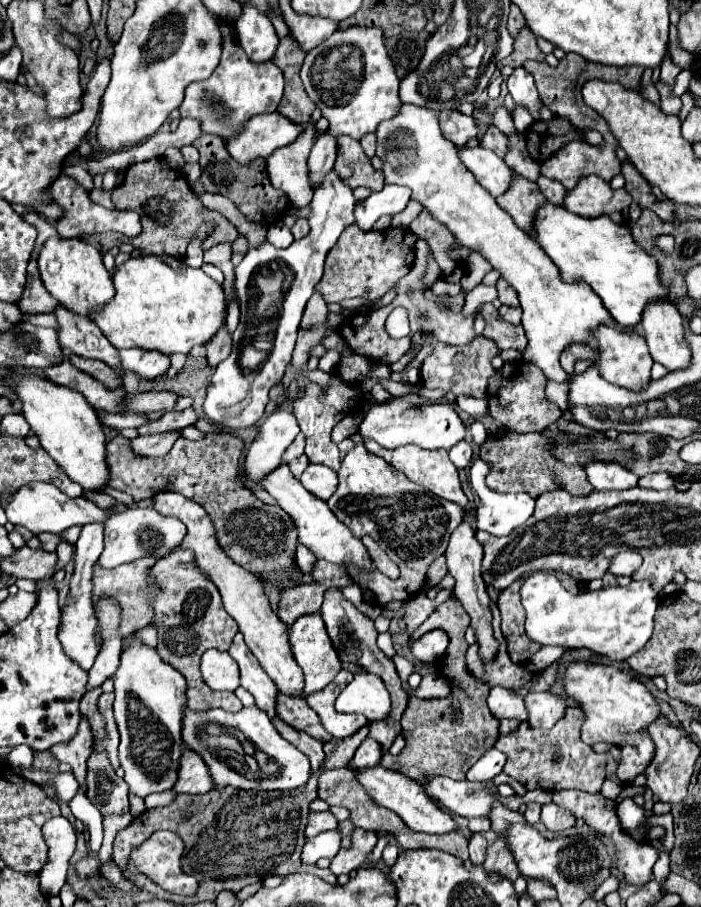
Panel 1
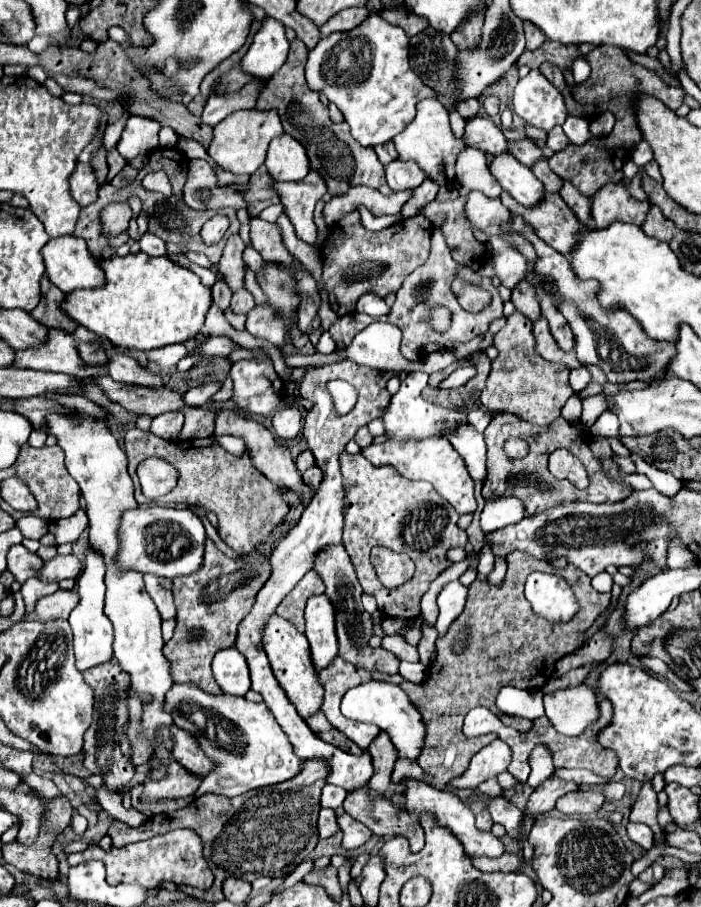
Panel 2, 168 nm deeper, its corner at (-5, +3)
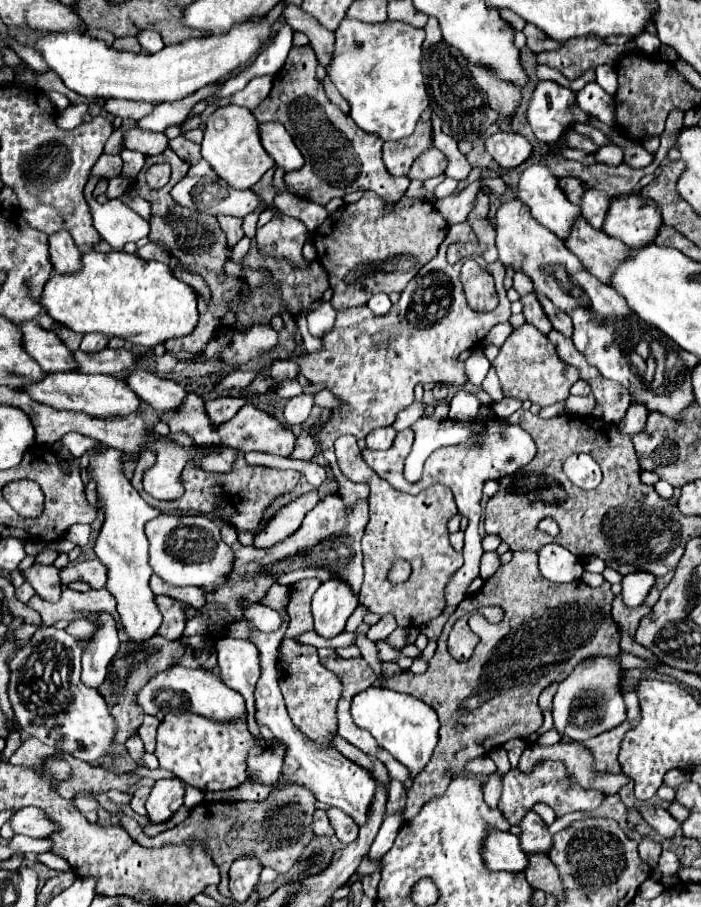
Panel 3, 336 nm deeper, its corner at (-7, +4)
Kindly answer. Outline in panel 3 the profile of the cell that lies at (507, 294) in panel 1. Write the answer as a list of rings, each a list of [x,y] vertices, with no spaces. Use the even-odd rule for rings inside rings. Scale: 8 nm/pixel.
[[[531,292],[531,294],[527,294],[527,296],[521,296],[521,302],[523,302],[523,316],[525,316],[527,324],[535,326],[535,328],[537,328],[539,332],[543,332],[543,334],[551,332],[553,326],[551,326],[549,318],[545,316],[545,312],[543,312],[543,308],[541,308],[541,304],[539,304],[535,292]]]

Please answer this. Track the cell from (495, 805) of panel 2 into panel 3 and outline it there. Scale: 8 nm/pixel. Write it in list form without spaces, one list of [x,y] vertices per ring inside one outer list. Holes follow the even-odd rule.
[[[533,810],[525,814],[519,828],[523,830],[521,848],[527,854],[549,854],[553,844],[553,834],[547,830],[547,824]]]

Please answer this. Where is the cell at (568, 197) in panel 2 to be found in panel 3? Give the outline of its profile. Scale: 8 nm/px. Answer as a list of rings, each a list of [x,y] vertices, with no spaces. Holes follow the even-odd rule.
[[[587,190],[583,194],[583,204],[581,204],[581,210],[583,210],[583,218],[597,230],[601,230],[603,226],[603,220],[607,216],[607,208],[609,208],[609,196],[605,192],[599,192],[599,190]]]

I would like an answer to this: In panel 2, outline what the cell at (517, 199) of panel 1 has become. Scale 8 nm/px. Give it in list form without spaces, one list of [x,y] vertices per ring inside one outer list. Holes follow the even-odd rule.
[[[545,193],[545,197],[533,207],[521,207],[513,197],[501,197],[501,203],[513,213],[523,217],[547,245],[567,255],[575,245],[575,233],[581,229],[575,213],[565,205],[559,193]]]

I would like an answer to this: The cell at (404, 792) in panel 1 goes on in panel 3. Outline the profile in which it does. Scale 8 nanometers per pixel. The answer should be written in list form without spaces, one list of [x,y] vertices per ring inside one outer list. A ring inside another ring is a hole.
[[[501,830],[489,832],[483,846],[483,860],[487,868],[507,872],[523,872],[529,864],[529,856],[519,848],[519,838]]]

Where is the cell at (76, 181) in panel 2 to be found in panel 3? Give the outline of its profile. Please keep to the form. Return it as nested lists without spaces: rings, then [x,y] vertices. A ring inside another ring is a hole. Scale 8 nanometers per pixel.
[[[101,154],[101,158],[93,166],[93,174],[97,174],[97,176],[119,176],[121,174],[121,164],[123,164],[121,156]]]

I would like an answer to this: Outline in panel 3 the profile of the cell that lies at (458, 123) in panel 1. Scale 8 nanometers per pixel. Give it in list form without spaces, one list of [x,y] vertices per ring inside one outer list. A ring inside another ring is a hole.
[[[509,132],[493,134],[491,138],[485,140],[485,148],[495,158],[495,162],[507,170],[517,168],[533,154],[533,146],[529,144],[527,138]]]

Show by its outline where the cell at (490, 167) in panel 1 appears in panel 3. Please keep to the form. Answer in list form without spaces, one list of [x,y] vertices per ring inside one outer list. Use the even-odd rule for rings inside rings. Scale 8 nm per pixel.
[[[533,164],[529,166],[519,180],[517,186],[517,196],[521,198],[521,202],[525,202],[531,208],[531,216],[543,224],[545,228],[549,228],[553,234],[557,234],[561,240],[567,238],[567,234],[571,234],[571,228],[575,224],[577,218],[581,218],[581,208],[571,204],[565,196],[563,190],[559,188],[559,178],[551,174],[551,170],[547,166],[541,164]]]

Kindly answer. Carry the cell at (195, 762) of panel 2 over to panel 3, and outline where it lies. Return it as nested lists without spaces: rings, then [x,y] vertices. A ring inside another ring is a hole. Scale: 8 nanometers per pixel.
[[[195,712],[167,714],[157,732],[155,756],[161,768],[173,770],[177,778],[199,790],[231,790],[247,780],[247,754],[255,746],[255,738],[247,730],[247,714],[235,720],[207,720]]]

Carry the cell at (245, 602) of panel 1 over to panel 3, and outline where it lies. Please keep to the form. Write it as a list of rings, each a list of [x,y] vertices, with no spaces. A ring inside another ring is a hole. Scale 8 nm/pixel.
[[[291,638],[283,640],[281,656],[279,656],[279,686],[283,690],[283,698],[289,710],[291,720],[295,726],[315,740],[317,744],[331,746],[333,736],[337,736],[337,720],[335,720],[335,708],[339,702],[339,696],[343,692],[339,676],[329,672],[317,656],[315,646],[303,646]]]

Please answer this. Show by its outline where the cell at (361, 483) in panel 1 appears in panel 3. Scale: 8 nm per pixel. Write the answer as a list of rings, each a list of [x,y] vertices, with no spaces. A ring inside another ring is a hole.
[[[341,436],[335,442],[335,454],[337,454],[337,462],[343,470],[343,474],[353,480],[353,482],[367,482],[371,486],[371,494],[369,494],[369,524],[365,528],[363,534],[363,568],[365,568],[365,580],[359,592],[359,602],[379,614],[393,614],[397,618],[397,624],[403,628],[423,628],[429,620],[437,618],[443,610],[445,610],[445,586],[449,584],[451,576],[463,566],[463,554],[453,550],[453,546],[449,544],[449,532],[447,532],[447,522],[453,514],[457,514],[457,506],[455,506],[455,498],[453,492],[447,490],[447,486],[443,484],[433,484],[427,490],[419,492],[417,496],[405,494],[395,490],[387,480],[383,480],[381,476],[377,476],[377,472],[373,468],[367,466],[367,462],[361,456],[361,450],[357,446],[357,438],[355,436]],[[395,560],[407,560],[411,564],[411,576],[407,582],[403,584],[393,584],[389,582],[389,570],[393,566]]]

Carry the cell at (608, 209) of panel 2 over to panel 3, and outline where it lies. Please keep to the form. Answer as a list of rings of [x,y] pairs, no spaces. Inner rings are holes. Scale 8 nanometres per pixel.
[[[639,194],[611,200],[611,208],[603,224],[603,230],[609,236],[623,240],[629,248],[639,248],[653,242],[659,228],[659,208],[653,200],[641,198]]]

